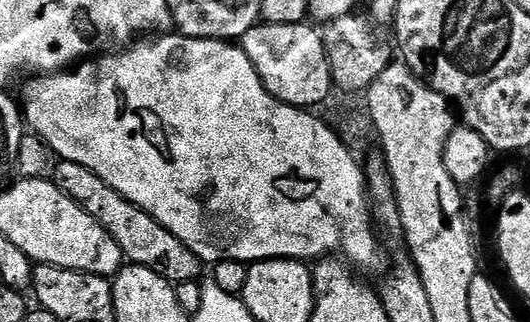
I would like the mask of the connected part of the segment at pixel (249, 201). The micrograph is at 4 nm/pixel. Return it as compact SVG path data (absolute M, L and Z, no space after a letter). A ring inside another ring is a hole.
M173 31L168 35L157 35L152 39L137 39L132 43L118 48L116 51L106 52L104 55L98 56L96 59L86 59L70 68L68 71L60 73L46 73L44 75L34 76L25 85L25 105L23 101L23 117L27 122L28 128L37 136L41 137L57 152L57 156L62 161L70 161L71 163L79 163L83 167L90 169L95 175L99 175L103 179L103 183L107 183L119 195L123 195L131 202L132 205L139 206L144 213L151 215L164 229L171 231L171 235L175 235L175 239L179 239L184 243L192 253L201 260L202 263L216 263L219 261L244 261L252 263L254 261L270 261L271 259L279 259L280 257L290 257L292 261L304 261L306 263L316 262L322 257L328 257L336 254L338 249L340 256L344 258L350 266L361 269L377 269L381 265L381 245L377 242L378 230L375 228L373 214L369 203L369 191L365 179L365 170L362 162L356 161L354 150L348 149L341 141L341 136L334 131L333 127L325 122L320 116L317 117L316 112L310 111L308 108L300 105L288 105L279 99L275 99L275 95L271 95L267 91L267 87L263 83L263 79L259 79L259 71L255 71L255 67L251 63L249 56L245 54L240 44L230 43L229 41L215 41L207 37L187 37L180 32Z

